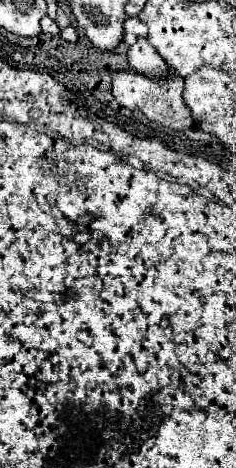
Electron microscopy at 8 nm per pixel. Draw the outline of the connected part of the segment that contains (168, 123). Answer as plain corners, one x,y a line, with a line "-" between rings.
131,70
117,72
113,76
113,96
121,106
131,108
131,110
141,110
149,120
163,124
165,128
185,130
185,128
193,126
191,112
183,102
183,78
173,72
163,80
151,80
143,74
131,72

